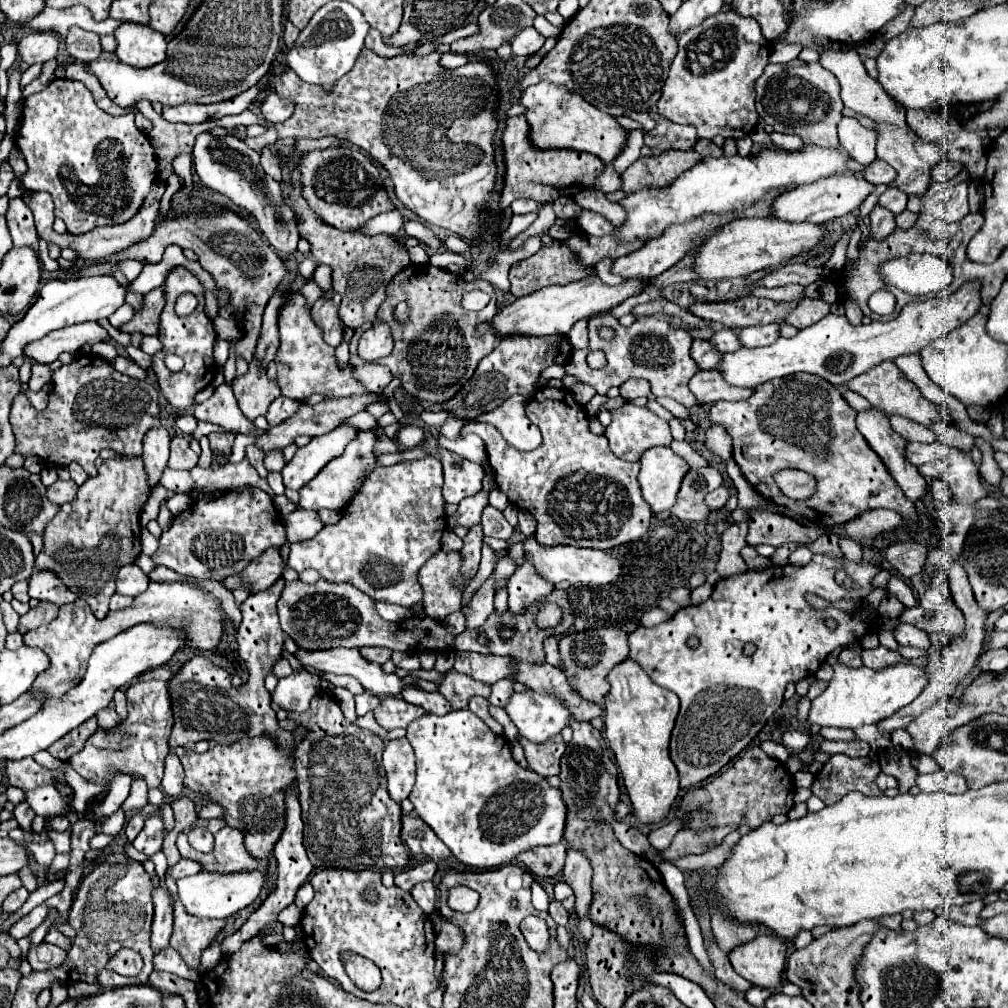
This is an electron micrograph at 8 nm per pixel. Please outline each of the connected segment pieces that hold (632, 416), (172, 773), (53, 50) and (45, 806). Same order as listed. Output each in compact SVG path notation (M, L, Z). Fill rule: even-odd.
M635 404L613 410L613 422L607 426L605 436L611 452L627 462L637 462L647 448L671 446L673 442L669 424L645 406Z
M173 750L167 754L165 760L165 776L161 782L161 790L171 798L179 798L183 792L183 764Z
M31 32L19 42L19 56L25 64L43 64L57 56L59 40L51 32Z
M41 786L41 788L35 788L33 792L27 792L27 802L39 816L63 814L69 810L69 806L61 798L59 790L55 790L55 786Z

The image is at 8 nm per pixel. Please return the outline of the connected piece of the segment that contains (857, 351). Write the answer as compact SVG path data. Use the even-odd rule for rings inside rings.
M967 282L957 292L945 298L945 316L943 316L943 298L931 300L929 312L913 312L913 302L909 302L901 314L889 322L871 322L851 326L845 316L827 314L819 322L803 328L793 338L779 338L777 344L759 346L759 348L739 348L737 352L725 352L719 362L719 372L727 380L727 384L741 386L741 388L755 388L767 380L809 372L829 380L831 384L847 384L851 378L871 370L873 366L893 360L901 354L915 354L921 352L929 342L945 336L967 318L971 318L979 306L979 284Z

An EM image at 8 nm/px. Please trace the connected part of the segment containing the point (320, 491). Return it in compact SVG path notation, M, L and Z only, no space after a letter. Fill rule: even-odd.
M379 426L369 428L369 430L359 430L355 440L351 440L351 444L347 444L343 456L337 456L335 460L331 460L309 484L305 484L299 490L299 506L305 510L321 510L321 508L337 508L341 510L351 496L357 490L359 478L367 476L367 468L375 468L377 466L377 454L375 454L375 444L377 444L377 434Z

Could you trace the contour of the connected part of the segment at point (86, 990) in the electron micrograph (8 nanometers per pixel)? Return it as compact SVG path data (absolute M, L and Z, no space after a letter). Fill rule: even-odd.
M75 982L75 984L71 984L67 990L69 990L69 996L71 996L71 998L85 998L85 996L99 994L99 992L101 992L101 990L105 990L105 988L99 988L99 984Z

